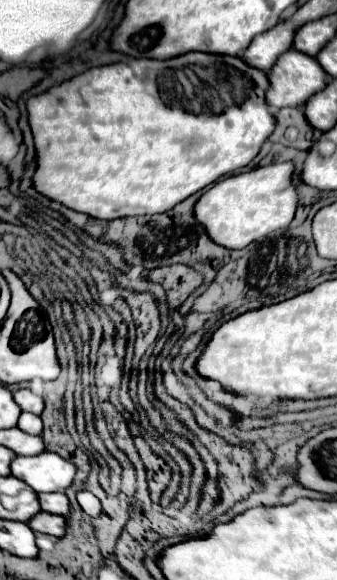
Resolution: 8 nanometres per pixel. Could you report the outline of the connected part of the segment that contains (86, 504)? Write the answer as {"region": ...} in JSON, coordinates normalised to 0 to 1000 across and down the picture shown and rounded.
{"region":[[[231,847],[231,867],[237,867],[237,874],[267,888],[267,891],[291,891],[297,888],[297,881],[303,881],[303,874],[297,874],[297,864],[291,864],[291,857],[279,857],[273,850],[261,850],[261,847]]]}

